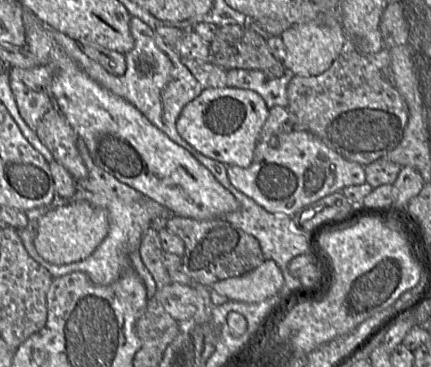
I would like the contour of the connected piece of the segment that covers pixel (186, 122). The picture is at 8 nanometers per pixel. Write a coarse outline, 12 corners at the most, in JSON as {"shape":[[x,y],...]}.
{"shape":[[208,88],[176,130],[200,154],[248,168],[269,107]]}

